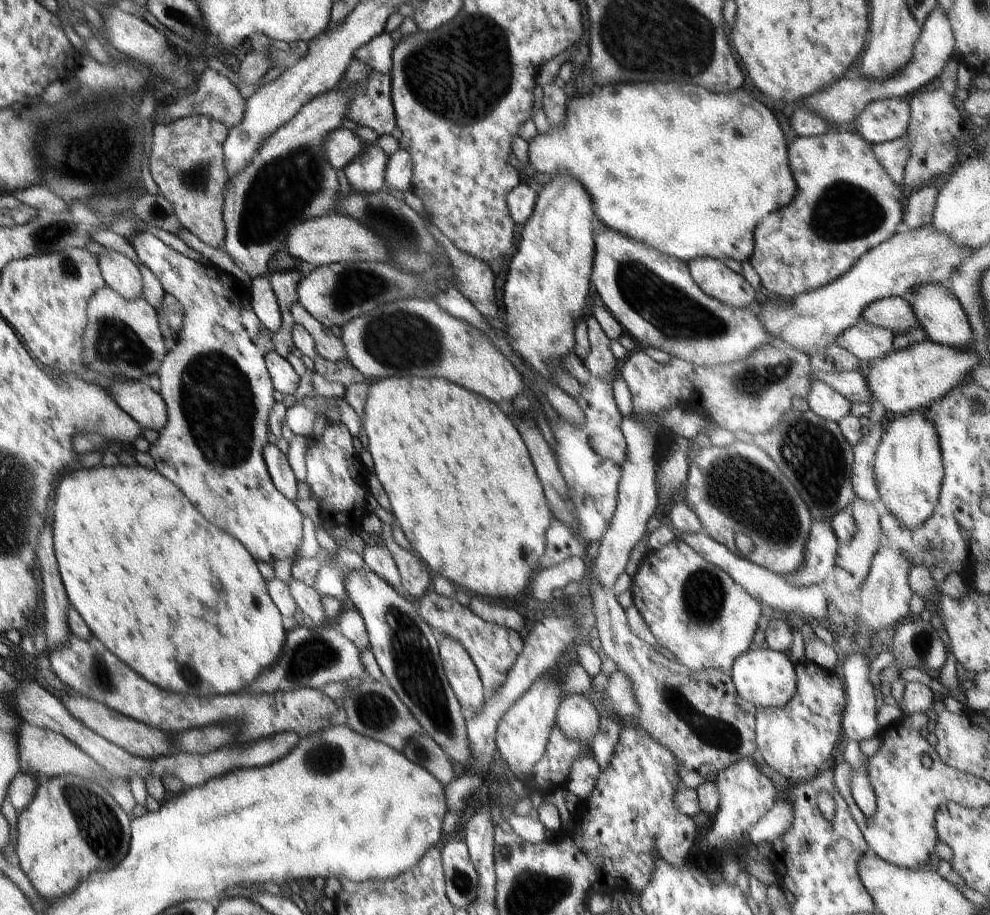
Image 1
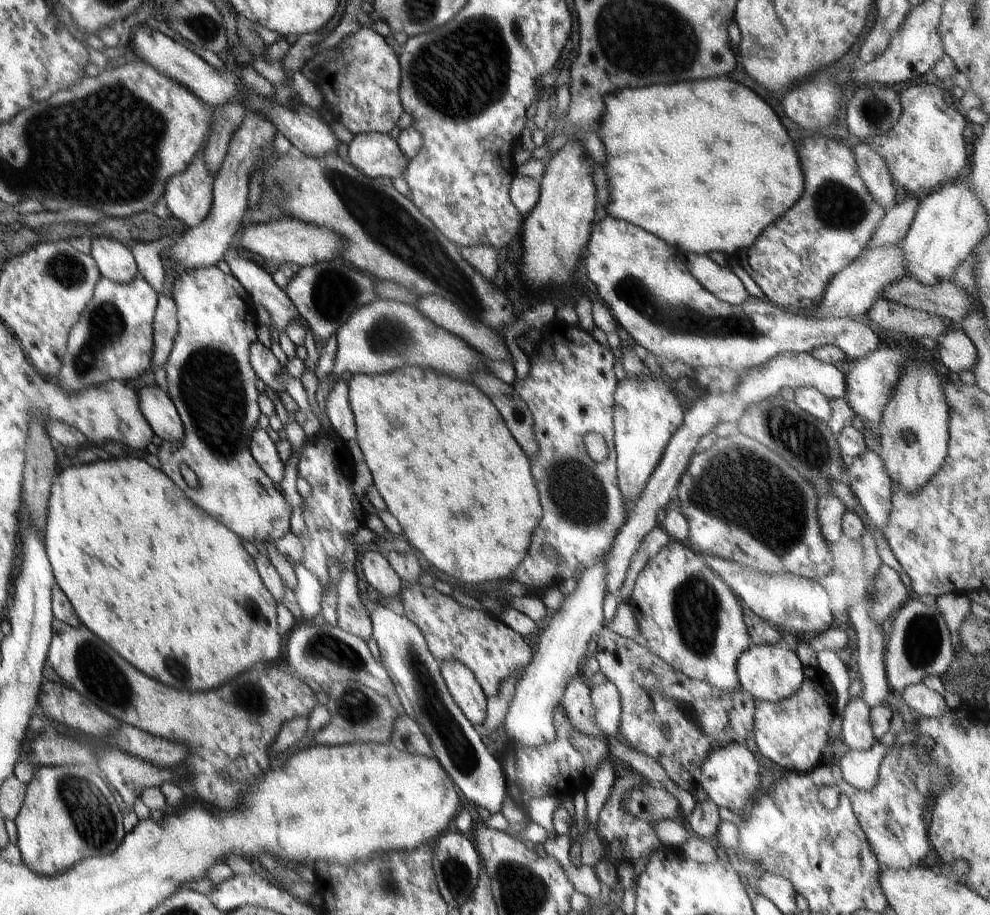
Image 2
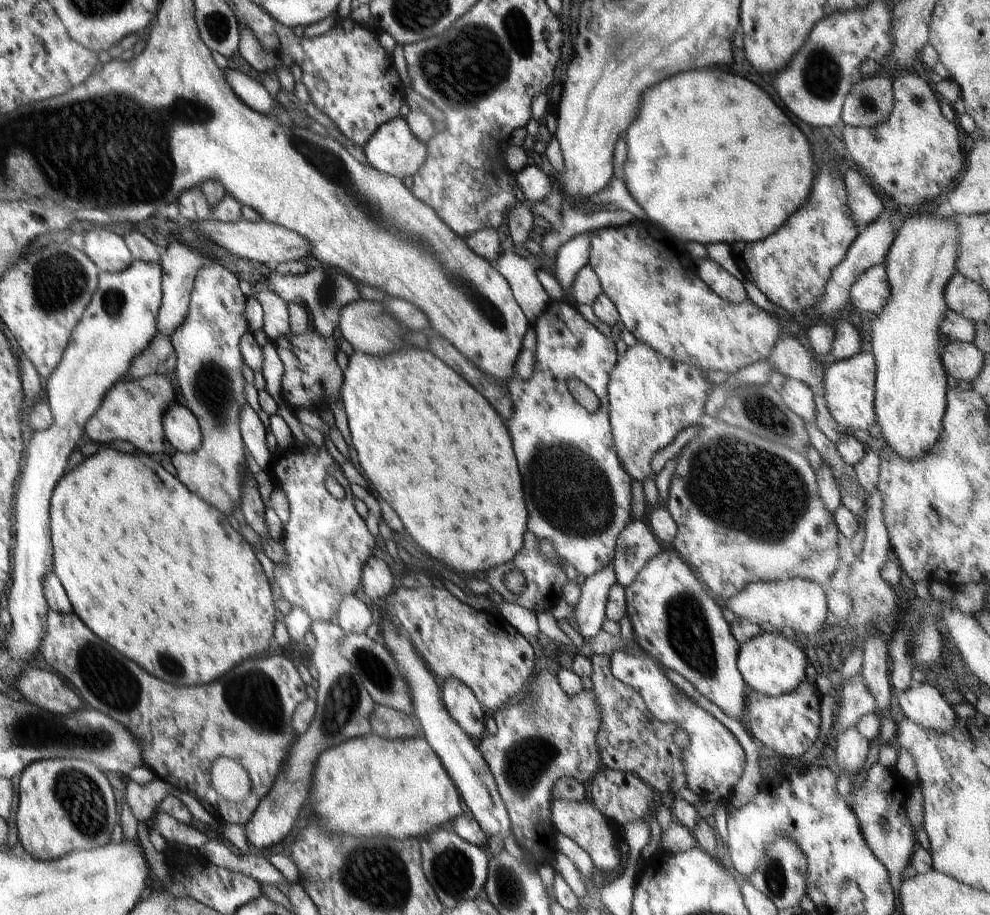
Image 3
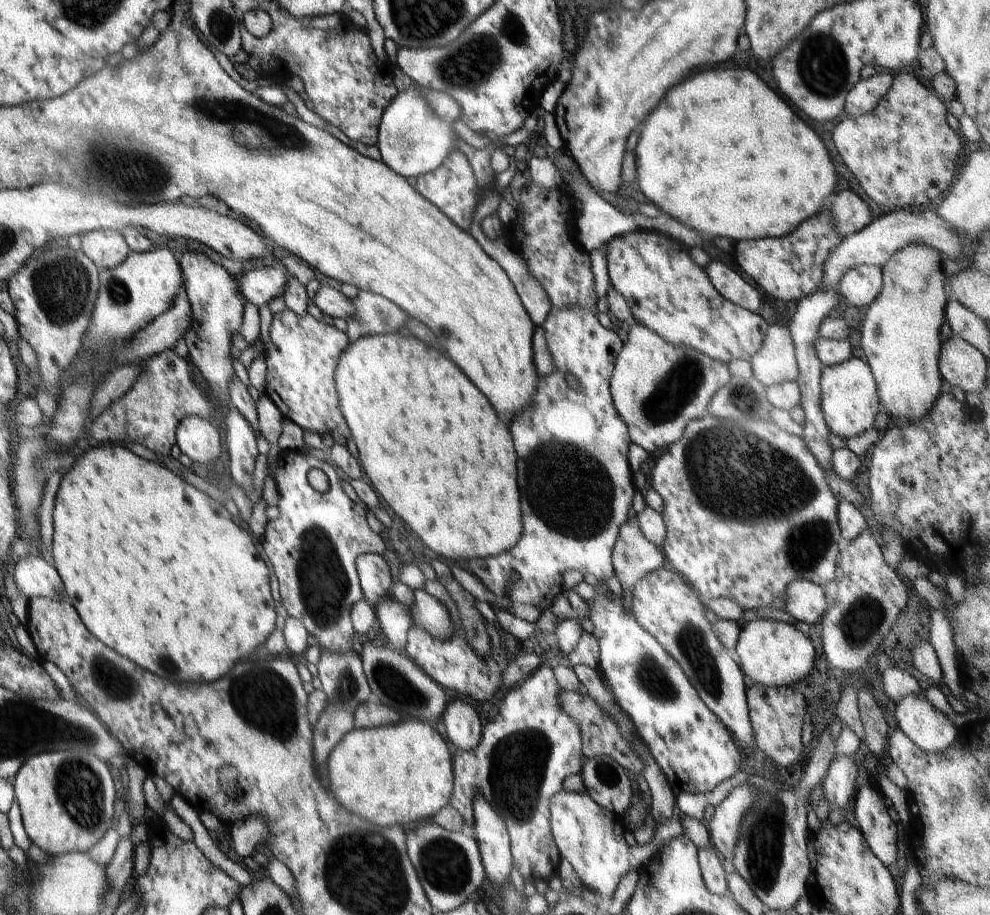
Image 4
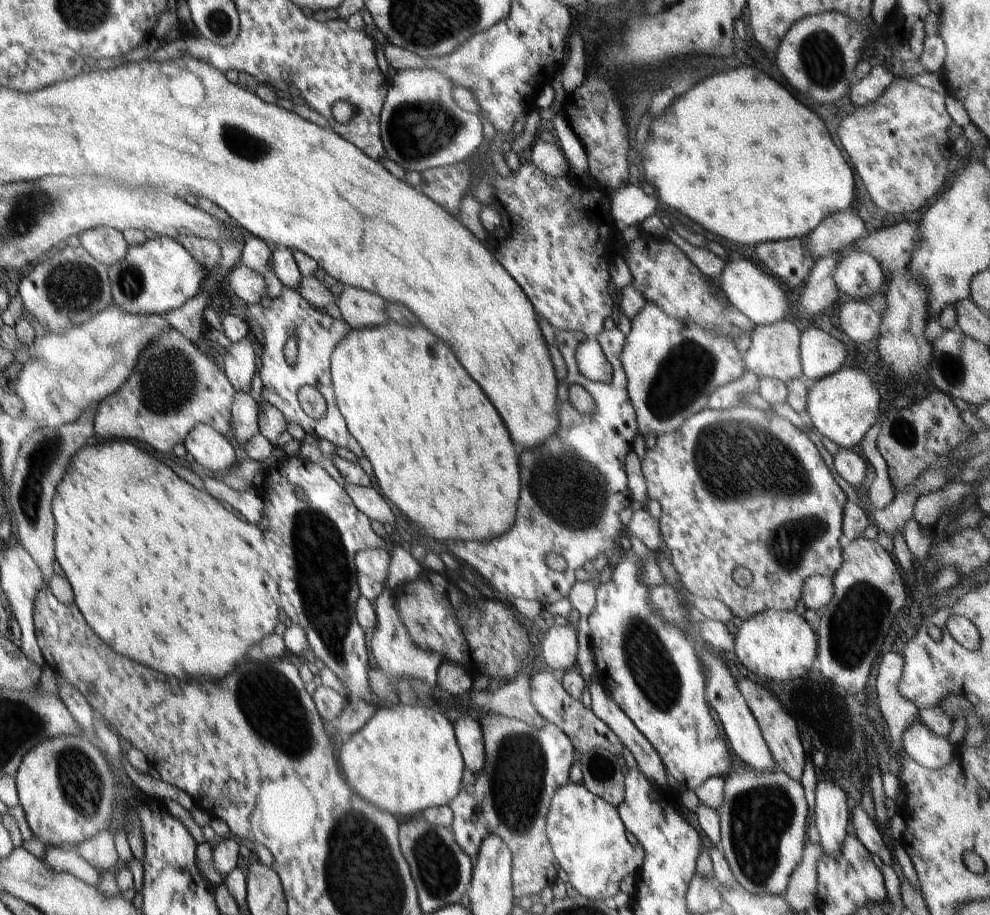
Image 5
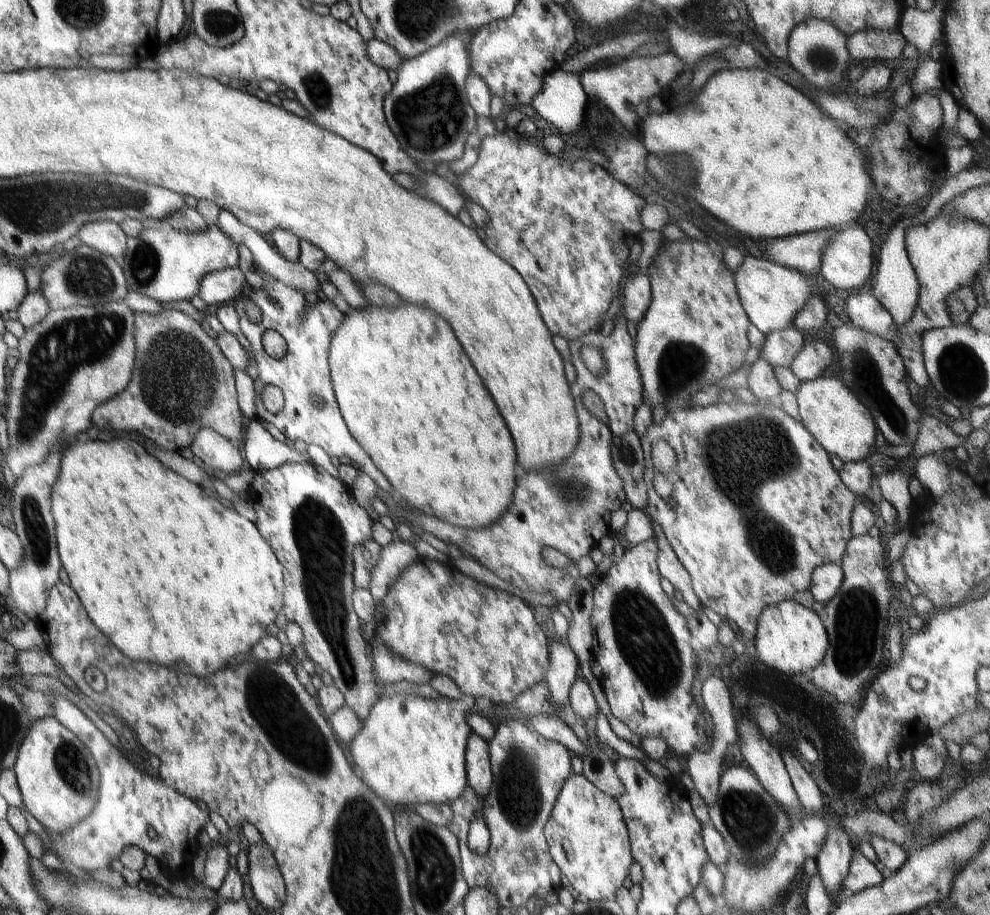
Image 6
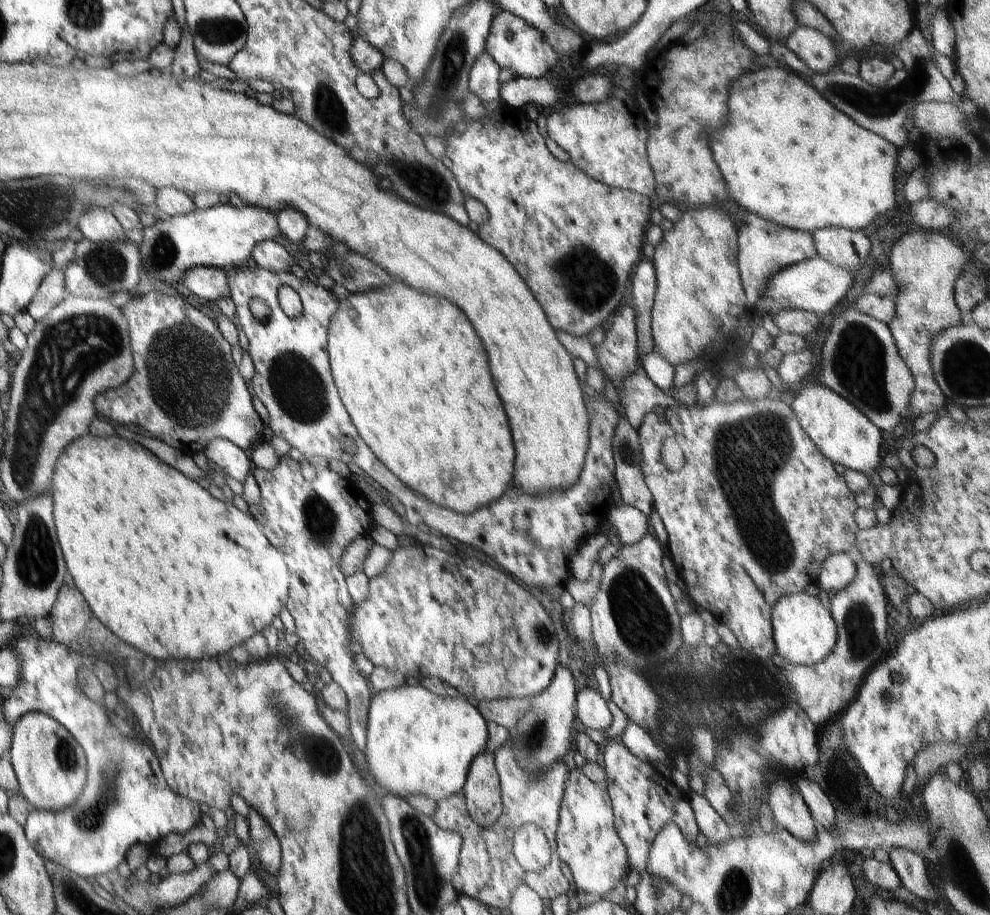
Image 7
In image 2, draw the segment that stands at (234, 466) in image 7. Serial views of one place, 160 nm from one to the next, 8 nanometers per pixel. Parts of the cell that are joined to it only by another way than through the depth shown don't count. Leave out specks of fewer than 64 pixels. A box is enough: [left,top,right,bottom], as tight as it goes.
[137,387,184,443]

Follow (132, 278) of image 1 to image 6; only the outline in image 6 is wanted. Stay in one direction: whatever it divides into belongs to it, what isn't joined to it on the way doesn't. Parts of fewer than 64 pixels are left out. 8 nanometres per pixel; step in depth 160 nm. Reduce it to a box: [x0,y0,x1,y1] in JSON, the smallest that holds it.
[78,221,128,260]

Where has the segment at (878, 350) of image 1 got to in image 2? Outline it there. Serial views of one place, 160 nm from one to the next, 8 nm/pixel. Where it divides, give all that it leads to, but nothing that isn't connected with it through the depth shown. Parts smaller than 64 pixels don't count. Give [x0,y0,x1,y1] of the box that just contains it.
[586,215,881,371]

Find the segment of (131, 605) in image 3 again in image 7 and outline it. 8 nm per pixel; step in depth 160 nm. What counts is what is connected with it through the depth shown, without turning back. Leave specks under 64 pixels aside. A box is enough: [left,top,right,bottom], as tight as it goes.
[50,432,289,661]

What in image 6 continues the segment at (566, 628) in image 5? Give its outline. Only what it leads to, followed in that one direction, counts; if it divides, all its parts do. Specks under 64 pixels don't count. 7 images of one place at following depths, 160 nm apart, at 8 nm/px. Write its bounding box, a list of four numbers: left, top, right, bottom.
[544,635,581,705]

